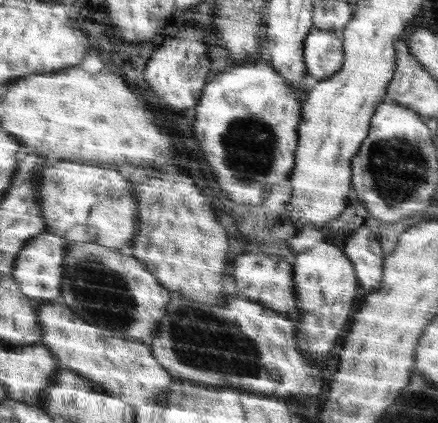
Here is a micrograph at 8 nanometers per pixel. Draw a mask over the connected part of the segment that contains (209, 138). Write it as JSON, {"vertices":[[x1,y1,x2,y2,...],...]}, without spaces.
{"vertices":[[266,58,254,63,244,63,244,66,238,66,238,68,232,68,232,70,228,70,228,72,222,72,222,74,218,74,212,82,207,82,207,84,204,85,202,97,191,111,196,112,196,114,192,114,194,121,194,132,192,132,192,134,194,134,194,138,196,138,196,142,198,142,200,150,202,150,204,160,206,160,208,166,212,168,218,186,220,186,222,192,224,192,232,202,236,204,251,204,252,206,263,204,269,197,269,194,272,193,273,186,291,175,291,171,295,168,295,152,298,148,298,130,302,122,302,104,304,100,306,100,306,92,291,87,287,83,287,80,275,69,275,66,266,60]]}

